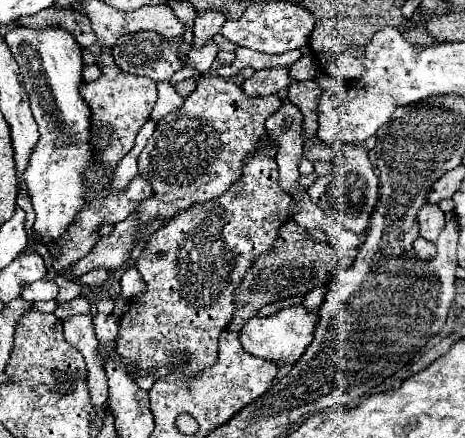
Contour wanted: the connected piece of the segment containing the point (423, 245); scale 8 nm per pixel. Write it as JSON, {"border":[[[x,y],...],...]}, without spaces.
{"border":[[[421,237],[413,243],[413,249],[415,249],[415,253],[417,253],[421,259],[425,259],[425,261],[431,261],[431,259],[437,255],[435,243],[431,243],[431,241],[427,241],[427,239],[421,239]]]}

